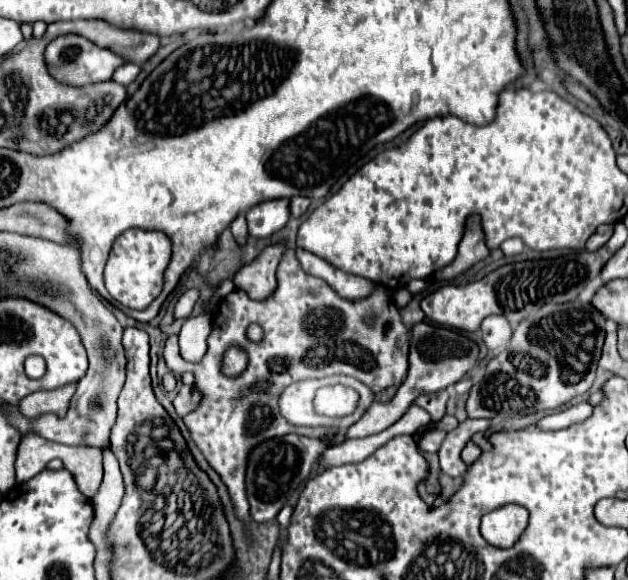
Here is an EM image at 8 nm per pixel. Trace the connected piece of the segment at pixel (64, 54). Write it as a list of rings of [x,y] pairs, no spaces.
[[[65,34],[65,36],[59,36],[55,38],[47,50],[45,50],[45,62],[47,62],[47,68],[49,68],[49,74],[59,80],[59,82],[65,82],[65,84],[71,84],[71,86],[85,86],[85,84],[91,84],[91,82],[103,82],[103,80],[111,80],[113,72],[117,66],[125,64],[119,56],[115,56],[113,52],[105,50],[105,48],[99,48],[95,46],[93,42],[89,42],[87,38],[83,36],[77,36],[77,34]]]

